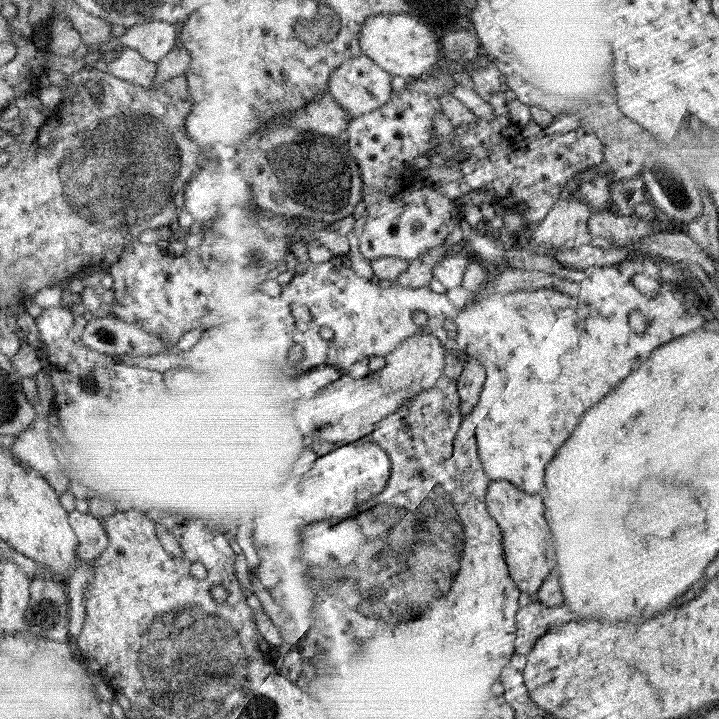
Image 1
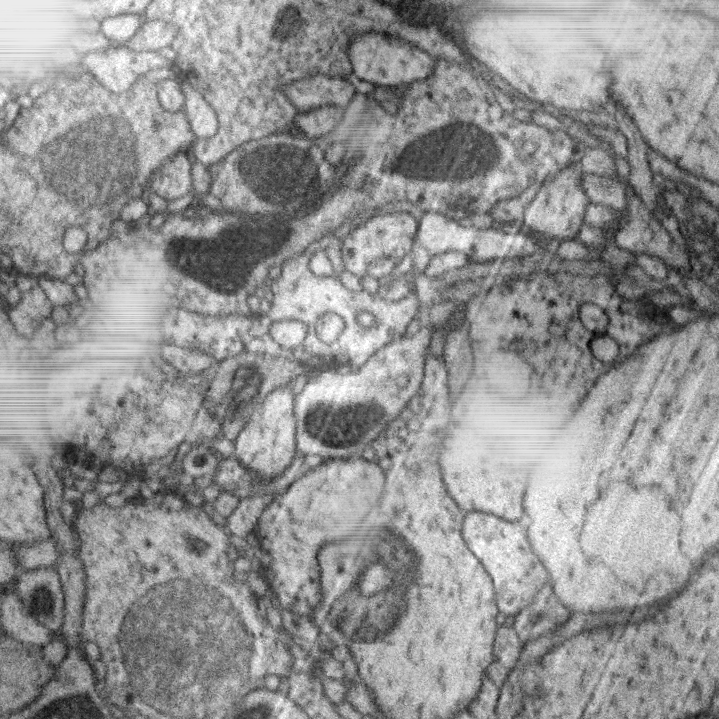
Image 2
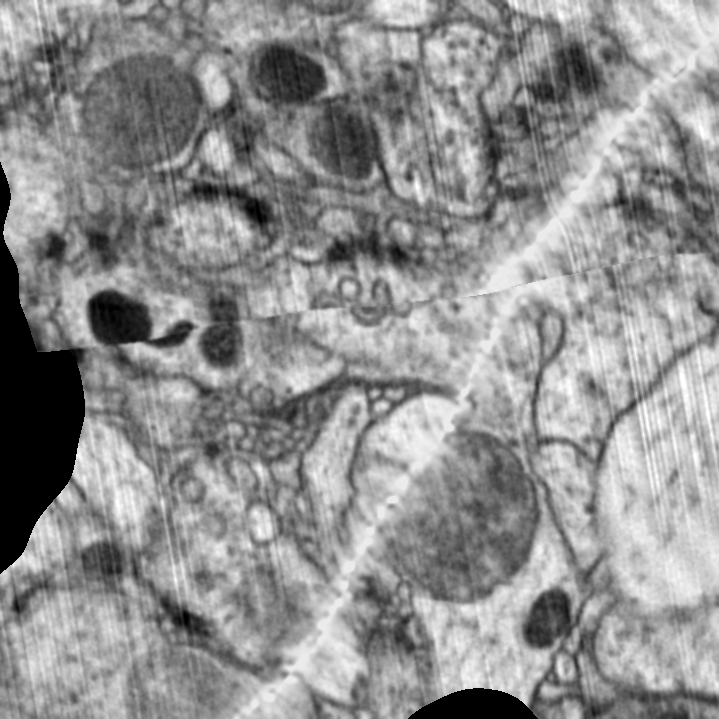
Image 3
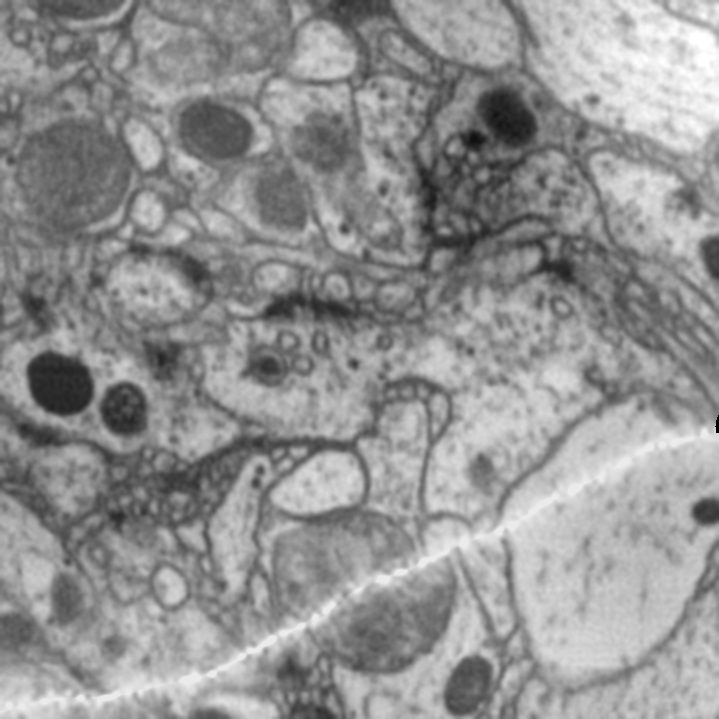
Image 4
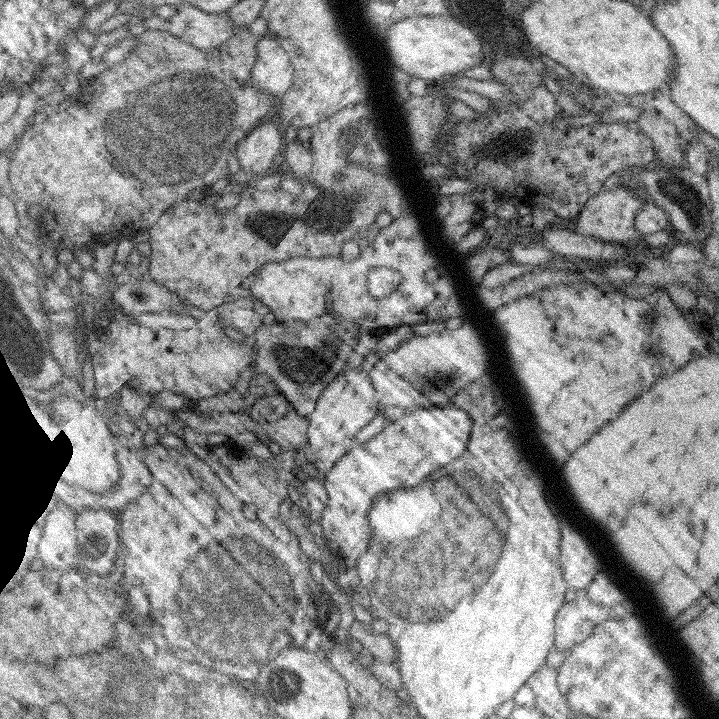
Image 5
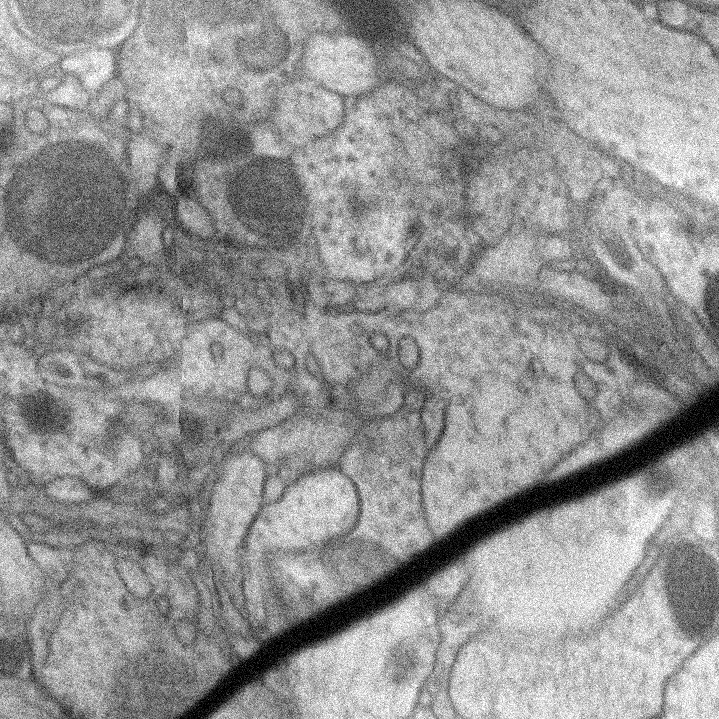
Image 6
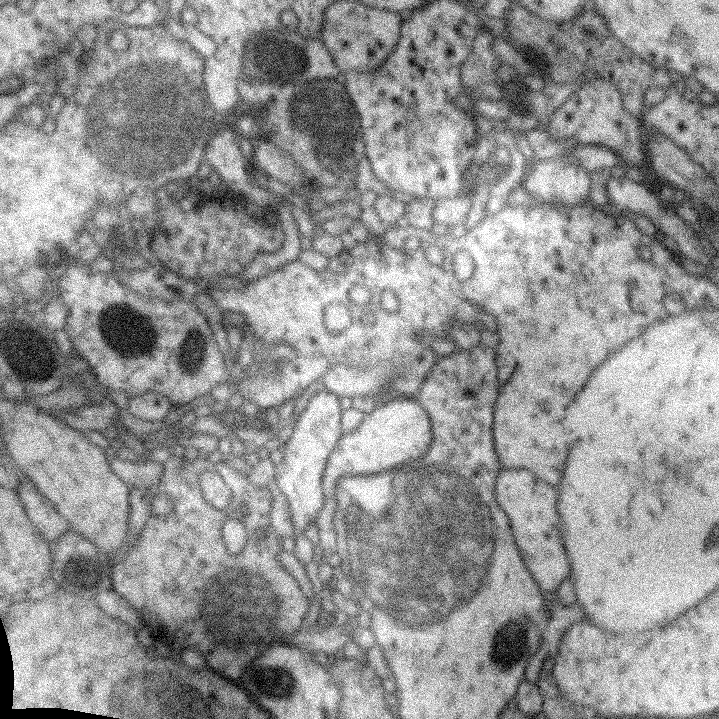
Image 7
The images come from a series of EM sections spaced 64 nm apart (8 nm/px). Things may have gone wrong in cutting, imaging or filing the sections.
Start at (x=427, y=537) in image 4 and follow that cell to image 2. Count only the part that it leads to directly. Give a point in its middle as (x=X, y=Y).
(x=519, y=575)

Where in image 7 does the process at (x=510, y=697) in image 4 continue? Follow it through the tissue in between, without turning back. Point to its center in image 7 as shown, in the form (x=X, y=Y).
(x=563, y=618)

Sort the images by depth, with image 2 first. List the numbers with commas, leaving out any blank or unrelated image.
2, 5, 1, 6, 7, 3, 4

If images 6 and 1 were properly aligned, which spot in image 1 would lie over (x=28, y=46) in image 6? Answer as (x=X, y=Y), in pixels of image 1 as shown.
(x=89, y=19)

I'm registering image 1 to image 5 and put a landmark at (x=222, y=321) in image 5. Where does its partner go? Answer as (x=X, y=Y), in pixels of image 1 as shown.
(x=164, y=384)

